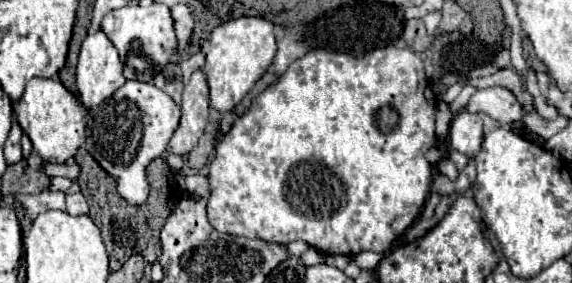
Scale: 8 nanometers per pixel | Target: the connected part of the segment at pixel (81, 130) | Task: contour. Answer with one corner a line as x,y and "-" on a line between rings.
32,78
16,106
16,120
32,140
34,150
50,164
64,164
74,158
76,150
86,140
88,110
80,100
60,82
52,78

